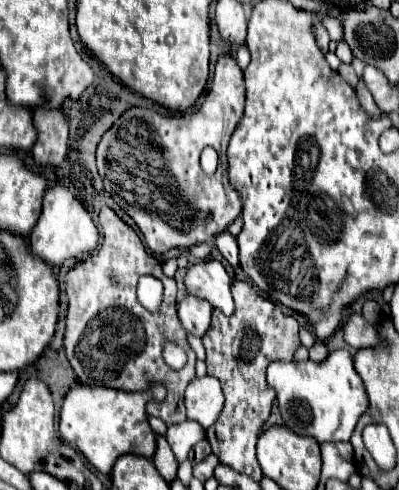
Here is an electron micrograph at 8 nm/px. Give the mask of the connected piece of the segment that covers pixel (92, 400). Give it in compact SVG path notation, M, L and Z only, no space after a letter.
M76 384L64 398L60 412L60 434L66 442L76 444L78 452L100 472L110 474L114 460L122 454L138 454L152 458L156 452L156 434L148 424L146 402L152 398L164 398L164 384L150 384L142 392L124 392L114 388L92 388Z

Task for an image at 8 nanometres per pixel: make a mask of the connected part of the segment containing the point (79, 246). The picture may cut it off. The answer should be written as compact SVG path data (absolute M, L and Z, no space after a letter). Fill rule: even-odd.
M56 184L50 190L46 190L42 214L30 234L30 248L32 252L48 262L50 266L58 268L68 258L80 258L88 252L92 252L98 246L98 228L88 214L88 210L82 206L76 194L72 194L66 186Z

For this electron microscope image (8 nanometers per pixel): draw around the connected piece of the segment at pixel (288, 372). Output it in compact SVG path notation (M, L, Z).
M348 350L330 352L322 364L312 360L272 362L268 366L268 384L276 390L284 426L300 436L312 436L318 442L348 442L356 422L368 410L364 384L354 370L354 360Z

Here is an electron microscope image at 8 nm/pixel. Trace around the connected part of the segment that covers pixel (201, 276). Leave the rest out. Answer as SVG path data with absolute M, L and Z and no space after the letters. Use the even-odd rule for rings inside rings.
M204 260L188 268L184 286L188 294L198 296L212 304L212 308L222 310L226 316L234 312L234 298L230 294L232 278L218 260Z

